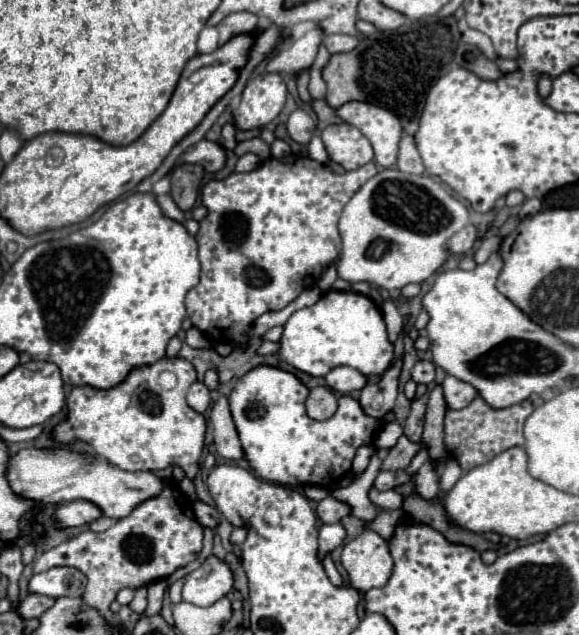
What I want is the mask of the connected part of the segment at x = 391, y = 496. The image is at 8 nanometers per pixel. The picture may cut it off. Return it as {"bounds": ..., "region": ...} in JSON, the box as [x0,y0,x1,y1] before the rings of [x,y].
{"bounds":[369,488,402,510],"region":[[[372,488],[369,492],[369,498],[377,508],[386,510],[400,510],[402,508],[402,496],[395,490],[378,491]]]}

